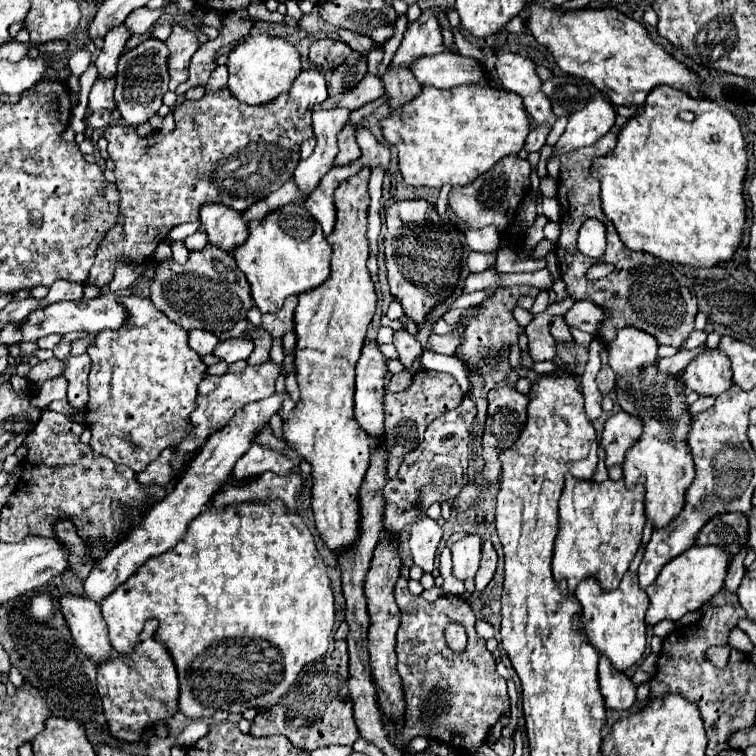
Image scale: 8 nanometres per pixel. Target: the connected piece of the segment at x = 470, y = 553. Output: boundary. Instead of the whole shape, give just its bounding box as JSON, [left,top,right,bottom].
[452,534,482,580]

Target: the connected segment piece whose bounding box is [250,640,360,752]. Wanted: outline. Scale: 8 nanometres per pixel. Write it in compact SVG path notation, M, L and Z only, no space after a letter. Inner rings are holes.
M334 642L334 650L318 658L296 682L296 686L276 704L262 708L254 718L252 736L284 734L300 750L316 750L322 746L352 746L358 740L358 730L352 718L352 700L348 692L348 650L346 642Z

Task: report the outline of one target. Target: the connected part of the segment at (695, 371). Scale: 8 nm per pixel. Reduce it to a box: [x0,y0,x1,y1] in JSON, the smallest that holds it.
[682,350,732,398]

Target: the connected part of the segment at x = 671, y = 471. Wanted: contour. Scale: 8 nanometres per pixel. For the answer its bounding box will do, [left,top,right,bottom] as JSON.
[616,366,694,528]

